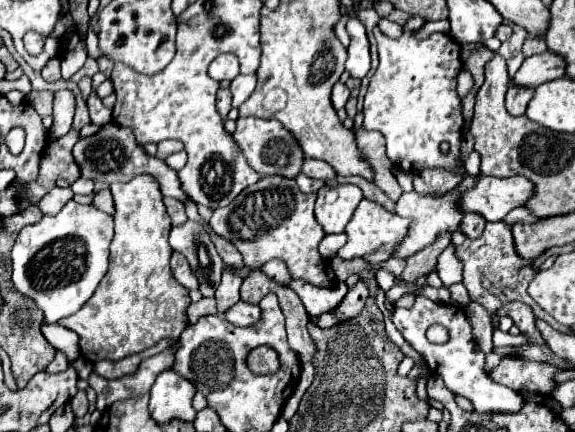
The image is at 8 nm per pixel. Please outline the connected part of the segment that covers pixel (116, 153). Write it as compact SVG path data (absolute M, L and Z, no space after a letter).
M108 122L96 134L80 138L74 144L72 154L74 154L74 160L80 168L82 178L88 178L92 182L112 184L112 182L130 182L136 174L150 174L158 180L160 190L162 190L164 196L172 196L180 202L190 202L190 198L186 196L186 192L180 186L178 172L174 168L170 168L164 160L160 160L156 156L148 156L144 152L144 148L134 140L134 134L130 132L130 128L116 126L114 122Z

